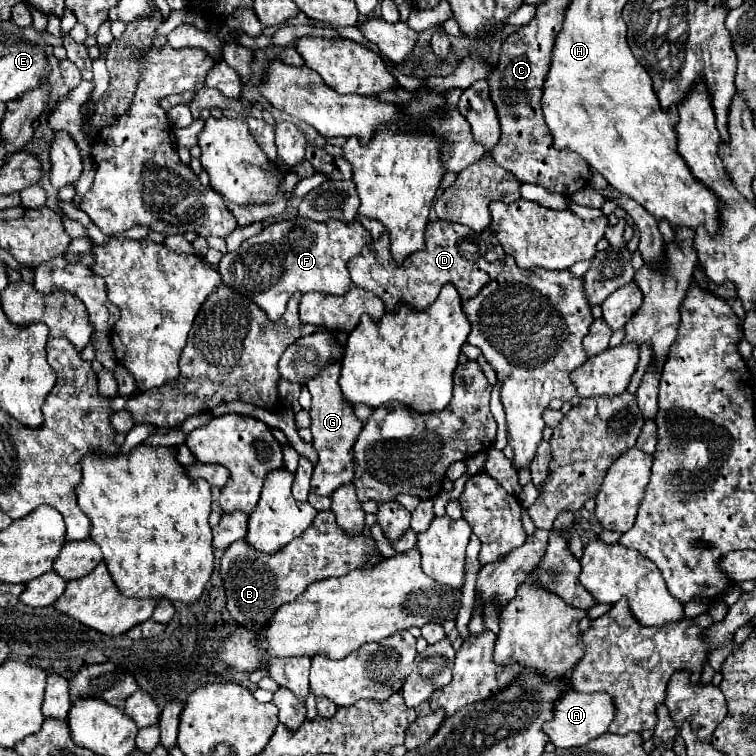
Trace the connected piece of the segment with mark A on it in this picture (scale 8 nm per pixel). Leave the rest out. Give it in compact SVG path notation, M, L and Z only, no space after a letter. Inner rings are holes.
M568 689L564 693L564 697L556 703L554 709L554 719L544 725L544 731L548 733L550 741L556 747L580 747L590 743L592 739L608 733L610 723L616 717L616 707L614 707L614 699L608 693L576 693L572 689Z

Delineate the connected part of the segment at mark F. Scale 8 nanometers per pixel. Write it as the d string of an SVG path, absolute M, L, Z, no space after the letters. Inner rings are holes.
M292 217L268 225L260 235L246 239L238 251L226 253L218 265L222 281L256 301L270 319L280 319L288 299L296 291L324 291L344 295L352 281L348 275L348 261L372 241L370 233L358 221L312 221L306 217Z

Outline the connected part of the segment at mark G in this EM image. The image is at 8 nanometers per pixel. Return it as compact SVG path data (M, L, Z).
M338 359L328 363L328 367L322 369L306 385L312 395L312 409L310 409L310 417L312 417L310 429L312 429L312 437L314 437L312 445L318 451L318 465L312 475L312 493L314 495L330 495L340 485L350 483L354 477L352 445L354 445L358 433L362 431L362 421L354 415L354 407L348 405L348 401L344 401L344 397L340 393L340 385L338 385L340 367L342 367L342 361L338 361Z

